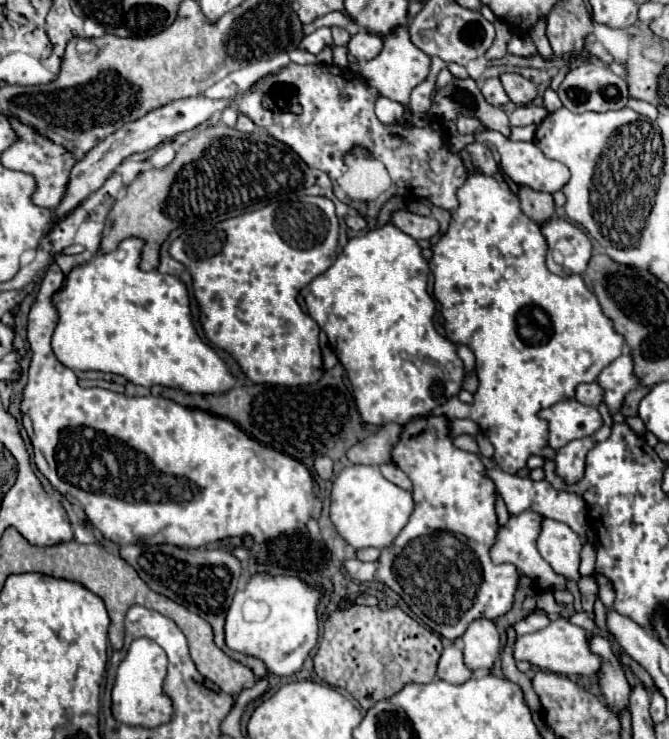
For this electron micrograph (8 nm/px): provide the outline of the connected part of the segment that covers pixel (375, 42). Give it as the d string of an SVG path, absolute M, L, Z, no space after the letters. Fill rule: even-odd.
M359 32L351 38L349 42L349 54L359 60L359 62L367 62L367 60L373 60L381 48L383 48L383 40L379 36L371 36L367 32Z

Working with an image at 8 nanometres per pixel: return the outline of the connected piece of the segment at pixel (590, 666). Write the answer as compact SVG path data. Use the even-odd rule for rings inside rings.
M559 616L555 622L551 622L547 628L539 632L519 636L515 642L515 660L527 660L541 670L549 670L555 674L567 674L567 676L573 676L573 674L595 676L599 674L599 668L603 662L589 648L589 632L583 630L581 626L571 624L563 616Z

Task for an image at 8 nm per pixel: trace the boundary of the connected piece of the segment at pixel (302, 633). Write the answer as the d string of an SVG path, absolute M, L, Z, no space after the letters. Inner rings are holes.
M255 574L245 590L237 592L231 608L227 610L225 618L225 644L231 650L237 650L245 656L255 656L263 660L267 670L275 676L293 676L303 666L305 658L317 644L319 634L319 620L317 620L317 602L319 602L319 590L305 584L299 578L293 576L269 576L269 574Z

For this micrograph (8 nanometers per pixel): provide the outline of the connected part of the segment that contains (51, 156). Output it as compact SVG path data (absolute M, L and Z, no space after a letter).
M9 118L9 122L11 122L13 132L17 134L17 140L15 140L15 144L11 144L11 148L7 148L3 152L1 164L5 168L31 174L35 178L35 184L37 184L35 196L31 196L33 204L37 204L41 208L47 208L47 210L55 210L59 206L65 190L67 190L67 180L69 180L69 172L75 164L75 158L63 146L47 140L43 134L35 132L31 126L27 126L27 124L23 124L15 118Z

